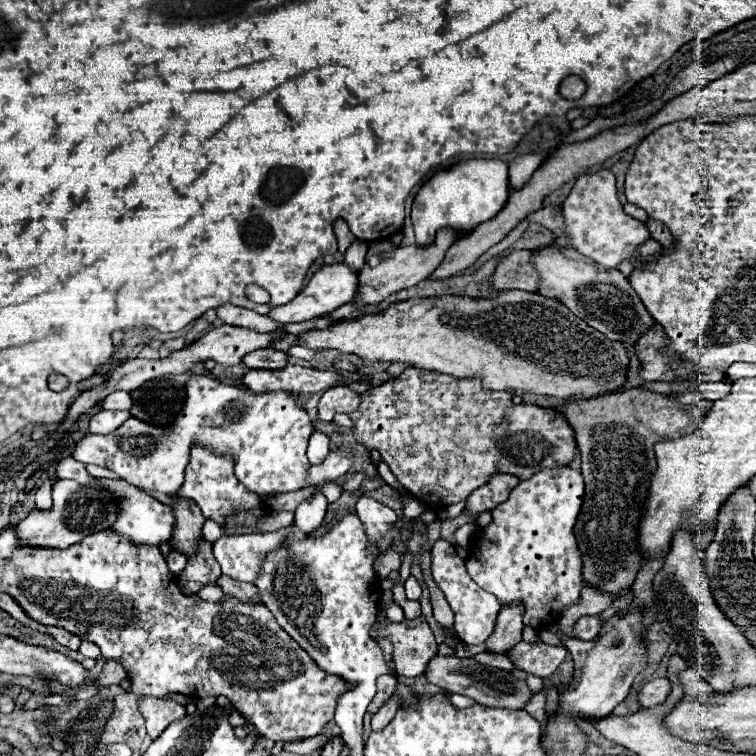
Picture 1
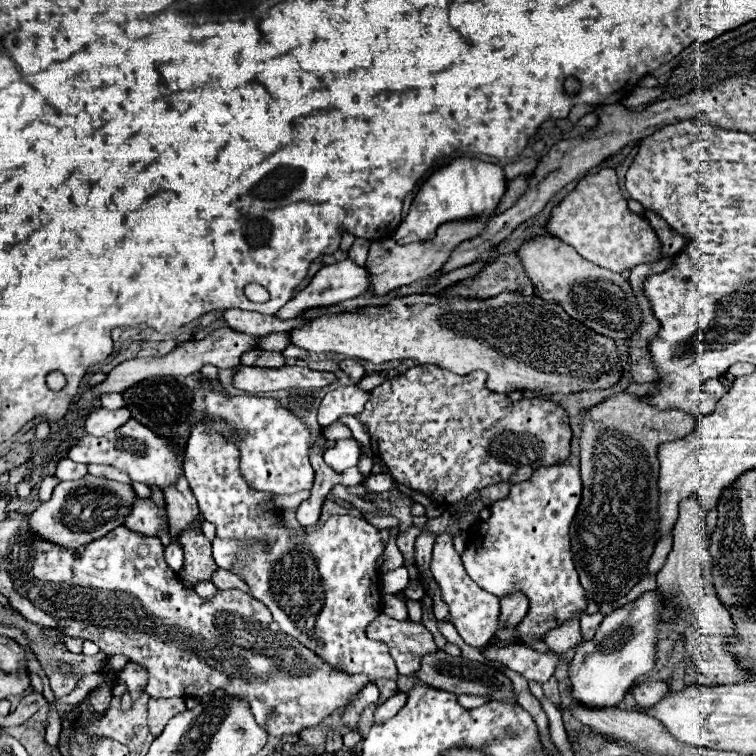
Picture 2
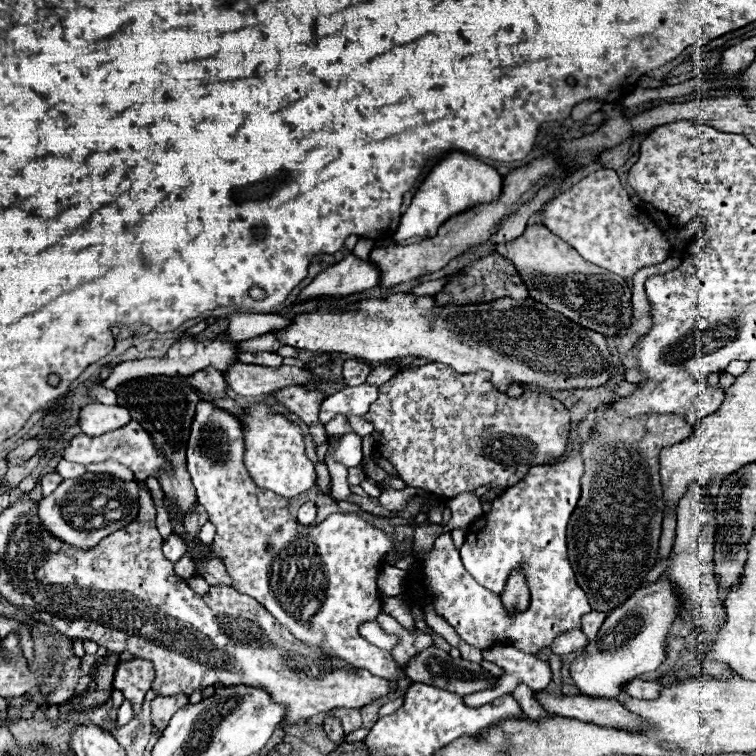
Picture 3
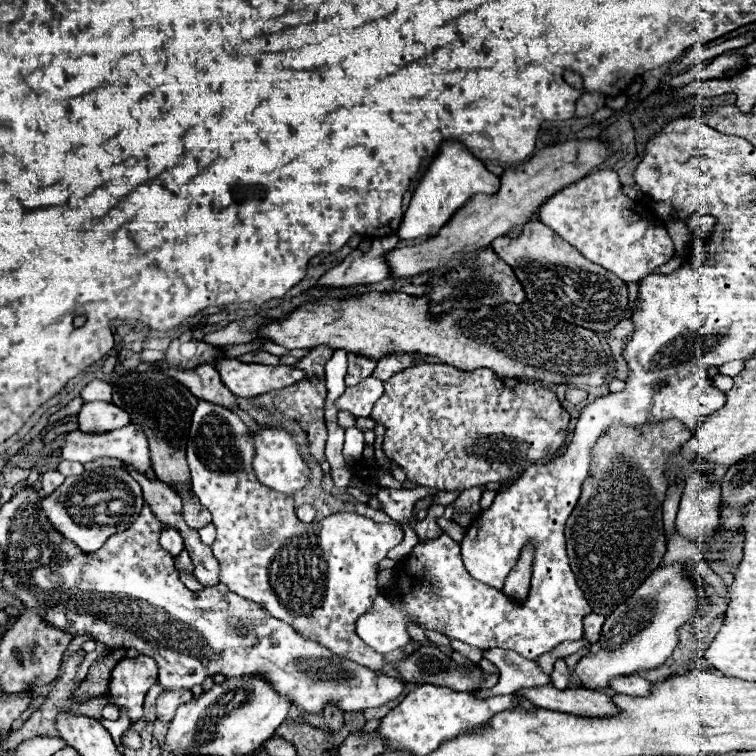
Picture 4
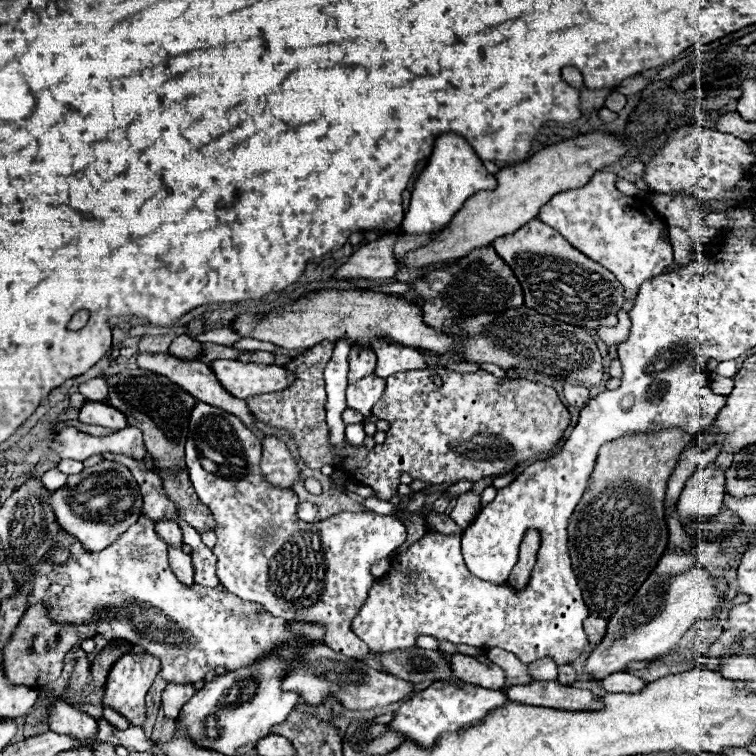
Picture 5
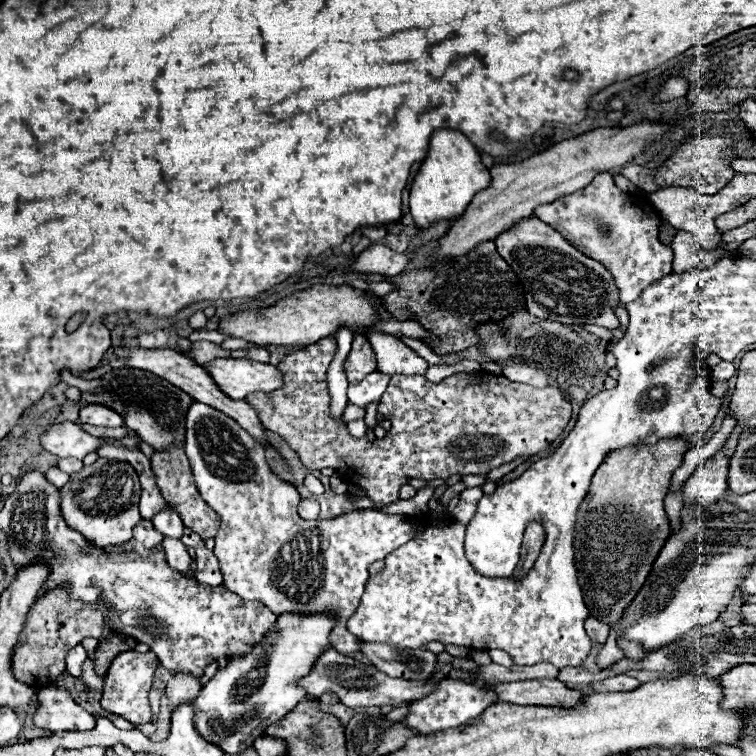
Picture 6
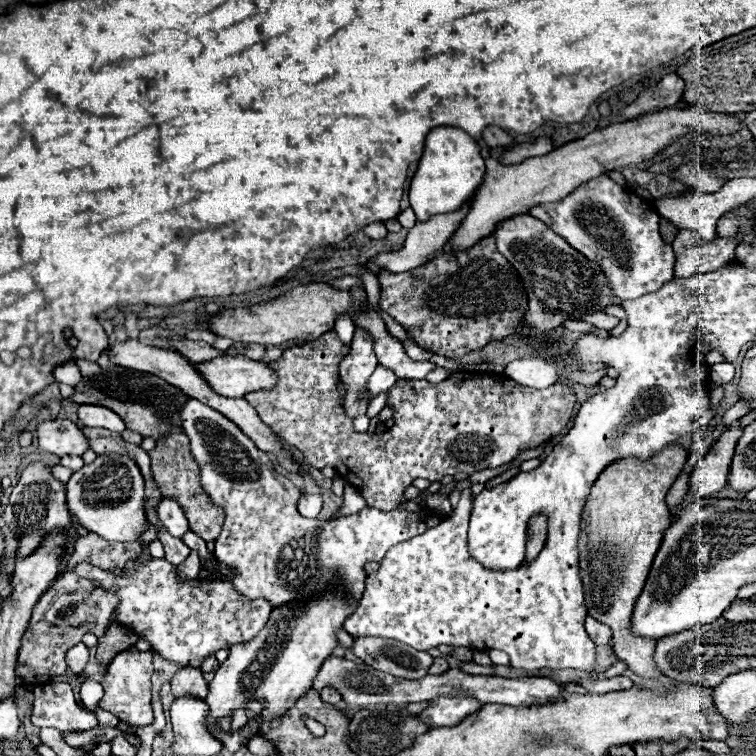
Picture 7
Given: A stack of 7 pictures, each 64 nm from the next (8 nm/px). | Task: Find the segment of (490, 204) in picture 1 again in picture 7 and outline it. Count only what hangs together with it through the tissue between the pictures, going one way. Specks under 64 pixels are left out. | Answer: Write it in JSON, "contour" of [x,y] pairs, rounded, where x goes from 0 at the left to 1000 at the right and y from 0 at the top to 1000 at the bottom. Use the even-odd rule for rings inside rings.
{"contour":[[[582,167],[574,169],[561,188],[561,201],[548,235],[542,238],[542,272],[553,291],[566,291],[577,283],[593,283],[606,278],[640,241],[640,209],[635,193],[606,169]]]}

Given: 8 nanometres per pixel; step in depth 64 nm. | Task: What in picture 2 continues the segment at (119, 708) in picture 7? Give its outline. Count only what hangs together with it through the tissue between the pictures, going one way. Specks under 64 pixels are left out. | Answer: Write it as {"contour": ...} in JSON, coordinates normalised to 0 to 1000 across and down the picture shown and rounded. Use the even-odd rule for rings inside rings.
{"contour":[[[169,876],[153,897],[153,905],[167,905],[167,915],[175,921],[175,926],[183,926],[190,918],[193,902],[196,902],[193,884],[188,878],[175,878],[175,876]]]}

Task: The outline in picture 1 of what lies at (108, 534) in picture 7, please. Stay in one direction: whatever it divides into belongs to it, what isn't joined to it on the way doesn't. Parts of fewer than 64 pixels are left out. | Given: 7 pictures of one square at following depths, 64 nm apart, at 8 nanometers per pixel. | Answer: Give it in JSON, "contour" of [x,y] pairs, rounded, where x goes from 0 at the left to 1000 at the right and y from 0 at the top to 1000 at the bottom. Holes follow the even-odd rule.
{"contour":[[[74,635],[69,646],[69,672],[45,675],[24,693],[24,712],[32,720],[61,722],[61,725],[90,725],[106,720],[114,709],[146,698],[156,688],[159,653],[146,653],[132,643],[108,643],[95,635]]]}

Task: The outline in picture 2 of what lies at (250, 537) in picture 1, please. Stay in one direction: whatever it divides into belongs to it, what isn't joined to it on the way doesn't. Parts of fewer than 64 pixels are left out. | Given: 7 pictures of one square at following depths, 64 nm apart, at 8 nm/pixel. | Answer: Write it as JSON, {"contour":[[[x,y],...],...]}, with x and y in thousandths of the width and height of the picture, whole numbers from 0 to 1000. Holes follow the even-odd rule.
{"contour":[[[286,710],[280,716],[280,735],[286,741],[286,746],[296,754],[307,754],[310,733],[320,721],[321,717],[315,714],[294,714]]]}

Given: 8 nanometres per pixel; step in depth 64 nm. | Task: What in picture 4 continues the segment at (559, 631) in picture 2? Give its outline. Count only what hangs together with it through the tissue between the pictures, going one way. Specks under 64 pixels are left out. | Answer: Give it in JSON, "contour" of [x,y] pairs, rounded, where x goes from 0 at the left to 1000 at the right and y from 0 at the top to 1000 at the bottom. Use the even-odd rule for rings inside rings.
{"contour":[[[767,847],[767,849],[751,849],[751,852],[741,852],[735,860],[730,860],[730,868],[733,870],[749,870],[754,865],[759,865],[762,860],[772,857],[778,849],[775,847]]]}

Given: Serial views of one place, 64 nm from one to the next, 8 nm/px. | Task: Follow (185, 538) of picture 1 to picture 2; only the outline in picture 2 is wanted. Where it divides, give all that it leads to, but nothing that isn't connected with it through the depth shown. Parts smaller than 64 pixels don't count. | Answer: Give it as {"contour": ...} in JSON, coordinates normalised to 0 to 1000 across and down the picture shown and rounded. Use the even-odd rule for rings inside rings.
{"contour":[[[243,627],[217,646],[217,659],[220,659],[220,677],[222,677],[222,693],[225,693],[225,712],[235,714],[241,701],[246,701],[254,690],[259,690],[262,683],[262,667],[259,659],[254,656],[251,640]]]}

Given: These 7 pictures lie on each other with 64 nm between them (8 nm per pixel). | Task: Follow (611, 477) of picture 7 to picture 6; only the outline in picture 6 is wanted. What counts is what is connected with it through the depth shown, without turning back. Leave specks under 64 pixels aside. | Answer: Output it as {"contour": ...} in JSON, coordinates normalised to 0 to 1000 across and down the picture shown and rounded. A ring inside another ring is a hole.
{"contour":[[[899,579],[873,582],[868,590],[815,595],[807,598],[783,632],[780,651],[767,667],[762,685],[759,743],[780,815],[799,825],[820,825],[825,807],[852,775],[868,735],[886,709],[878,656],[907,595],[910,590]],[[820,844],[820,847],[817,847],[817,854],[820,854],[820,860],[825,860],[825,868],[828,868],[831,873],[839,873],[839,876],[849,876],[849,873],[854,870],[854,865],[857,865],[857,860],[854,860],[849,852],[841,852],[841,849],[836,849],[836,847]]]}

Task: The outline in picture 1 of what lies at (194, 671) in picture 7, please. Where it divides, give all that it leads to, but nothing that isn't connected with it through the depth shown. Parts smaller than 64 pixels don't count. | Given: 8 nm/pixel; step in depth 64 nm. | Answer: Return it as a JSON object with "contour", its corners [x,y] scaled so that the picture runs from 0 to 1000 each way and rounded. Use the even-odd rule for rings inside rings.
{"contour":[[[188,921],[188,926],[185,926],[185,942],[193,950],[196,974],[206,976],[206,974],[212,974],[212,968],[217,968],[217,963],[222,963],[222,958],[228,952],[235,952],[238,947],[243,947],[246,937],[241,931],[235,931],[233,926]]]}

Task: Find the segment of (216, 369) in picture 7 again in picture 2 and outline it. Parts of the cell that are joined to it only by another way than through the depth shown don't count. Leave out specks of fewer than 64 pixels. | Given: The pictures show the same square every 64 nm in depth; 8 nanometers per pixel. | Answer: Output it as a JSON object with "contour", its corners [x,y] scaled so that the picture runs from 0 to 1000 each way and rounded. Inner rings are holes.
{"contour":[[[315,484],[307,500],[310,513],[325,521],[347,521],[347,519],[376,516],[376,513],[421,516],[439,505],[444,505],[444,497],[439,492],[418,492],[397,484],[373,484],[373,487]]]}

